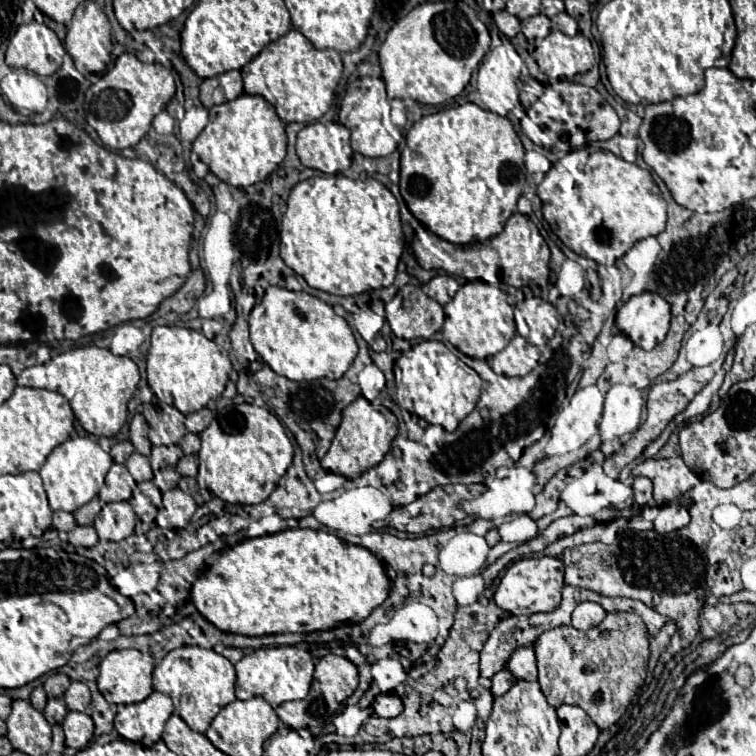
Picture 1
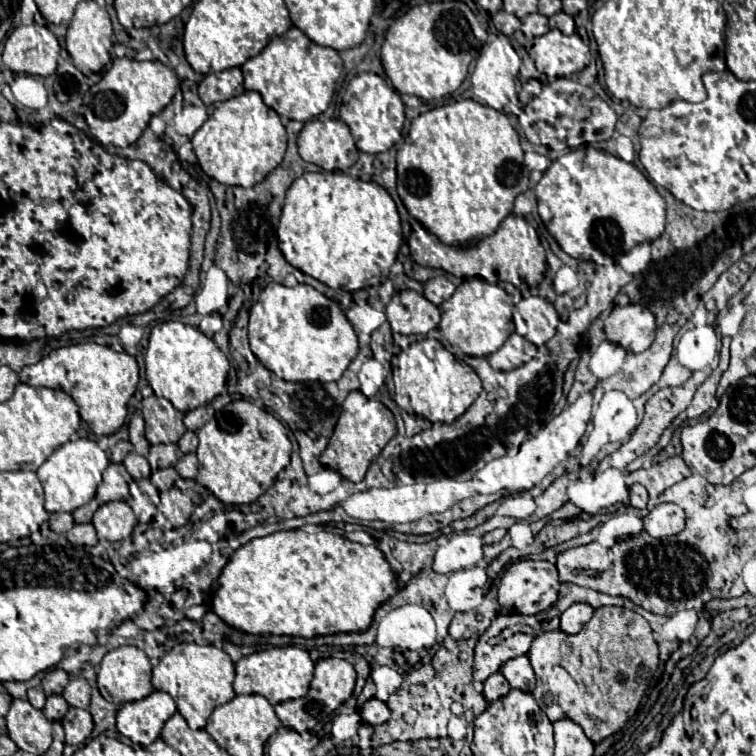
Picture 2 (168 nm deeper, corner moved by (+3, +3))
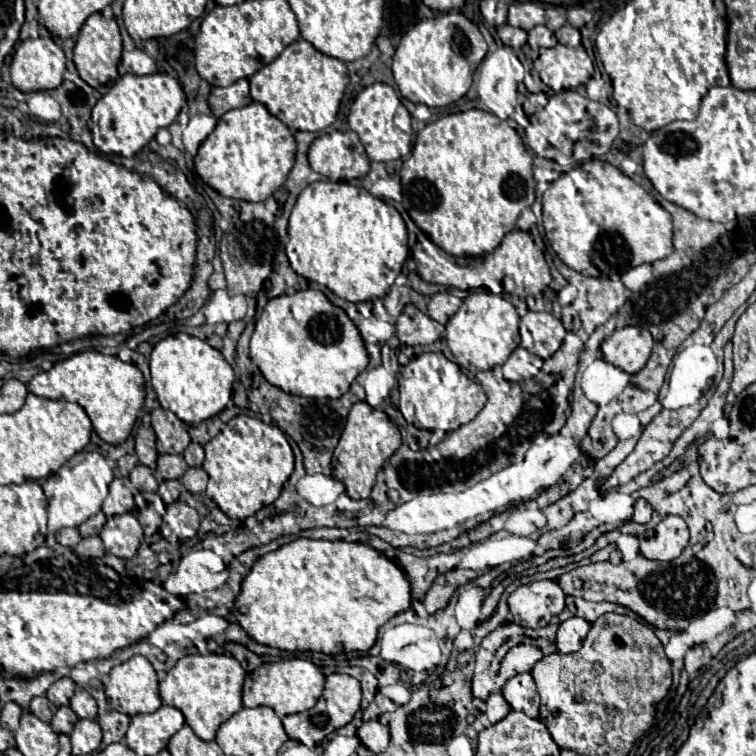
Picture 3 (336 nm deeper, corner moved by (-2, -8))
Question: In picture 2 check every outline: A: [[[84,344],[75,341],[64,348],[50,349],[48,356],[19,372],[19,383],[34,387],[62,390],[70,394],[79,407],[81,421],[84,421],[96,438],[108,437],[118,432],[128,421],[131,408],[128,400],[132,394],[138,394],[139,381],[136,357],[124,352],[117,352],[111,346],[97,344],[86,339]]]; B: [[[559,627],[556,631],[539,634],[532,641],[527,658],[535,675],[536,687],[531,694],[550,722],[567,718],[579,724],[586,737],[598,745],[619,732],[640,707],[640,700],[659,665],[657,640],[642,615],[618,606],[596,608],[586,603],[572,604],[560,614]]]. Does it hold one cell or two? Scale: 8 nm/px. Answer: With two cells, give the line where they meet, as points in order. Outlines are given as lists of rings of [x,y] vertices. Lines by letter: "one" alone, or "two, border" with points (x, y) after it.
A: one
B: two, border (596, 608), (592, 612), (590, 619), (576, 633), (567, 633), (559, 629)

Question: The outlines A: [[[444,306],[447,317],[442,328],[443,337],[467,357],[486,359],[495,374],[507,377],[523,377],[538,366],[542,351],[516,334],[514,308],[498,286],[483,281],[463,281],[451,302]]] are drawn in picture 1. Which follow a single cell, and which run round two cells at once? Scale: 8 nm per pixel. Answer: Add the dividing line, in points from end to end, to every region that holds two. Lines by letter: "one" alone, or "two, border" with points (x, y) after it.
A: two, border (515, 333), (502, 349), (492, 354), (488, 359)

